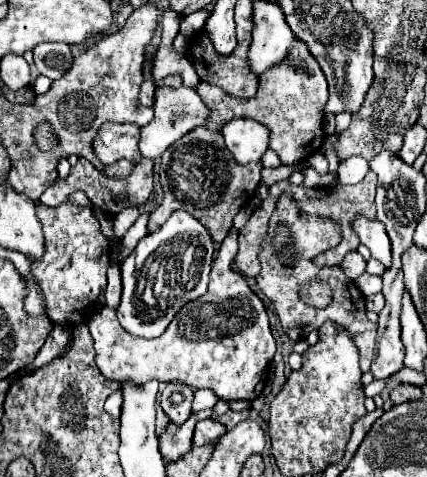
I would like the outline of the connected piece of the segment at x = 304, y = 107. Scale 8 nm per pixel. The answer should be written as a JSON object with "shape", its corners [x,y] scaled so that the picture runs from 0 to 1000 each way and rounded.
{"shape":[[[691,86],[691,103],[681,103],[681,119],[672,124],[672,136],[653,140],[653,145],[635,145],[635,153],[616,153],[611,174],[607,174],[607,191],[593,208],[555,208],[541,203],[536,195],[527,195],[522,187],[513,187],[508,178],[480,174],[471,170],[457,191],[466,195],[471,212],[485,220],[489,229],[489,245],[480,258],[480,270],[499,275],[499,279],[518,279],[522,262],[536,258],[550,245],[588,245],[616,262],[625,262],[635,270],[635,296],[630,308],[653,325],[653,333],[663,338],[663,346],[681,346],[691,338],[719,333],[724,325],[733,325],[738,317],[747,317],[747,308],[761,296],[761,279],[756,279],[756,237],[752,229],[761,224],[766,208],[770,208],[770,191],[766,191],[766,166],[756,161],[756,149],[747,145],[747,132],[728,119],[728,111],[719,111],[719,99],[705,86]]]}

